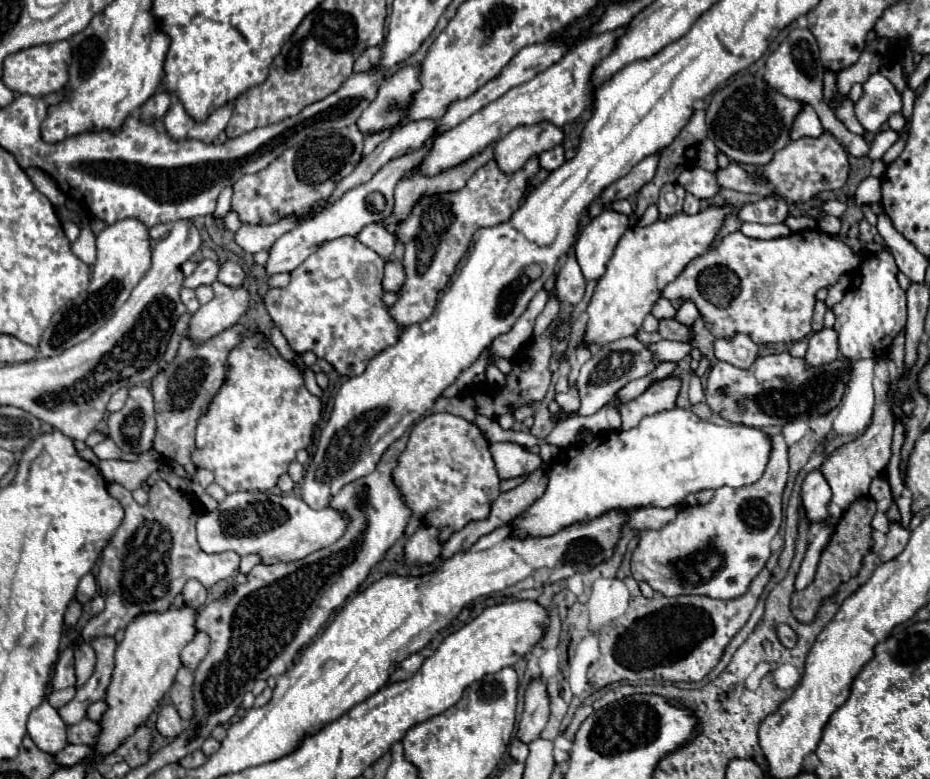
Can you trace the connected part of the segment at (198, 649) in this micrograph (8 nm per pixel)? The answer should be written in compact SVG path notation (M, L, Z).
M197 632L195 638L181 650L181 664L189 670L195 670L199 662L205 658L205 652L209 648L209 638L205 632Z

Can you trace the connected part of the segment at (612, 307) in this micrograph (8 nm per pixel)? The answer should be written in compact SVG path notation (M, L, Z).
M731 206L707 208L695 216L679 212L645 228L629 228L621 236L615 254L607 262L607 272L599 278L589 300L583 342L589 346L605 346L613 340L633 336L661 296L661 284L673 282L691 258L709 250L727 212L731 212Z

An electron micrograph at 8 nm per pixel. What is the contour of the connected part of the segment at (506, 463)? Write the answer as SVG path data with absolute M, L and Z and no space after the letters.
M515 442L491 444L491 454L493 454L495 468L497 468L497 474L501 480L529 476L543 464L541 456L531 454L527 448L515 444Z

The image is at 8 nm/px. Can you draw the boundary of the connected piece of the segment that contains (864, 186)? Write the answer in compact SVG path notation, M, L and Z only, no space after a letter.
M865 178L857 192L855 192L855 202L860 205L870 205L881 200L881 180L879 178Z

